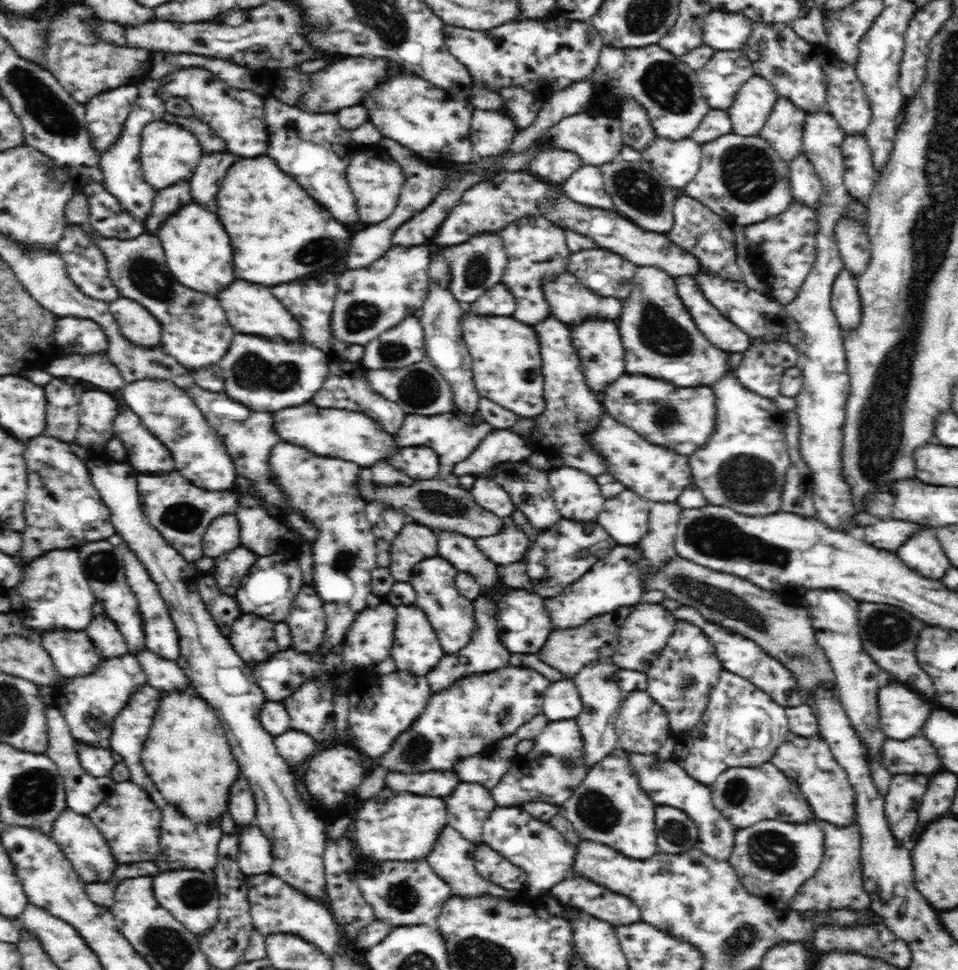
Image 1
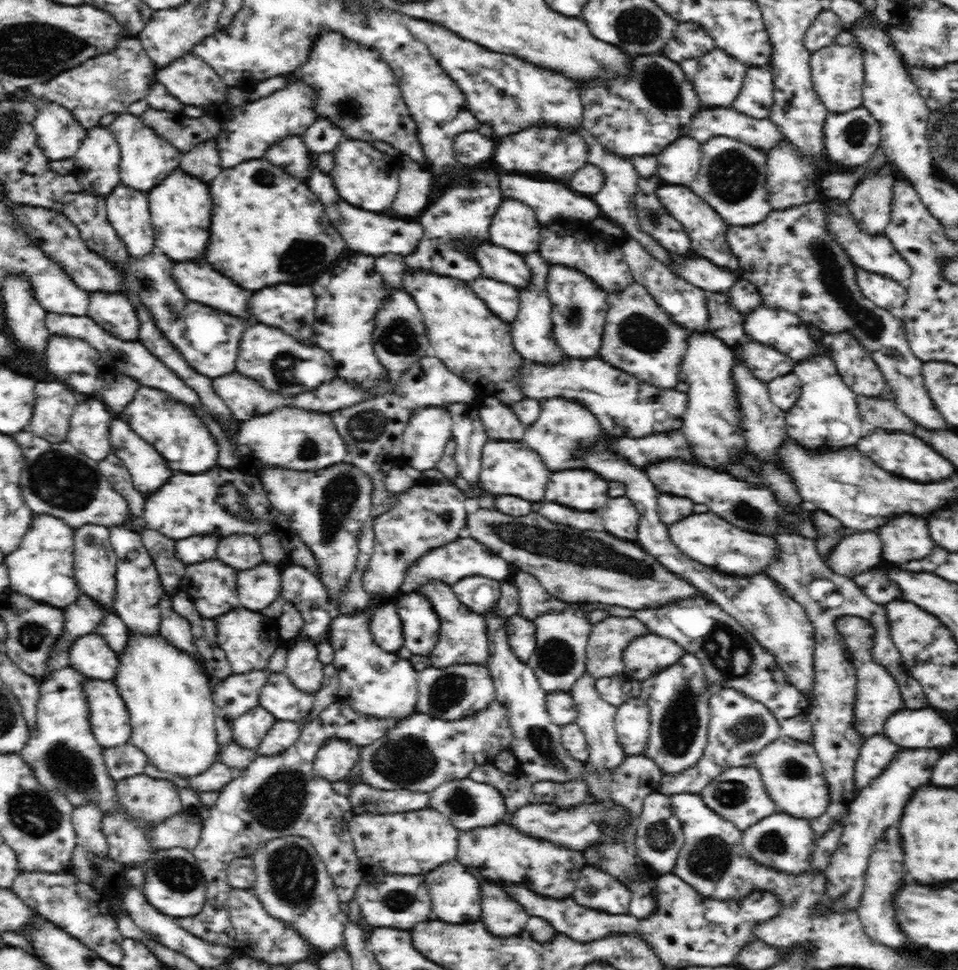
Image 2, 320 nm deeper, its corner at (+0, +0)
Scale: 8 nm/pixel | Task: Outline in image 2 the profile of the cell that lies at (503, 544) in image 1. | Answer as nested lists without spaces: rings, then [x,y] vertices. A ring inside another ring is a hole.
[[[464,534],[454,540],[454,542],[449,542],[440,548],[422,554],[422,557],[419,557],[417,561],[414,562],[414,565],[409,567],[409,572],[406,574],[408,578],[406,578],[405,582],[400,586],[399,593],[411,593],[428,583],[442,582],[448,586],[452,586],[461,578],[478,574],[501,582],[511,580],[510,563],[496,555],[485,544]]]

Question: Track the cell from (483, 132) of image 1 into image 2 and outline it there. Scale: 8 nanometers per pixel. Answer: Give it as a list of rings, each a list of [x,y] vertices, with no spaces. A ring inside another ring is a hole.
[[[474,131],[462,132],[455,138],[453,146],[458,163],[475,168],[492,164],[492,159],[495,157],[496,139],[487,138]]]

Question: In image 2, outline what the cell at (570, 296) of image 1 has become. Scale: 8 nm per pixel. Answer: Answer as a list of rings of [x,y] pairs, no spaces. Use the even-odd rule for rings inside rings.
[[[492,241],[480,242],[482,250],[478,250],[478,262],[482,270],[486,270],[486,278],[505,282],[520,288],[526,288],[530,283],[530,270],[520,254],[495,245]]]

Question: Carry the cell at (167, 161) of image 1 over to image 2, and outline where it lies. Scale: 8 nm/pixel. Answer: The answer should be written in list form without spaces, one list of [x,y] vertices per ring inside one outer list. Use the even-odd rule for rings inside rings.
[[[120,113],[116,115],[112,124],[106,128],[119,145],[121,153],[119,179],[122,186],[128,186],[133,190],[147,194],[157,185],[160,185],[168,174],[178,170],[182,152],[170,146],[161,136],[156,136],[153,128],[145,126],[141,118],[136,118],[129,113]]]

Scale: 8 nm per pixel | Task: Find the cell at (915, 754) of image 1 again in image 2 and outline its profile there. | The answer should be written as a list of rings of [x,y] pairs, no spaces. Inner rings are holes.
[[[882,734],[872,736],[863,742],[862,747],[858,750],[858,758],[854,762],[854,789],[856,789],[856,794],[867,787],[872,779],[878,778],[884,772],[899,749],[896,744],[888,740],[886,736],[882,736]]]

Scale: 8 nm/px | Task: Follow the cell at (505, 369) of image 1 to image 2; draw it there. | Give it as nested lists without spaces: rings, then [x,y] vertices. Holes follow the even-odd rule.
[[[406,268],[402,274],[402,289],[417,302],[430,346],[446,368],[465,378],[479,395],[496,397],[510,406],[522,400],[522,390],[518,389],[514,374],[518,366],[524,366],[524,361],[512,344],[511,326],[494,316],[484,301],[466,286],[467,282],[434,276],[410,278]]]

